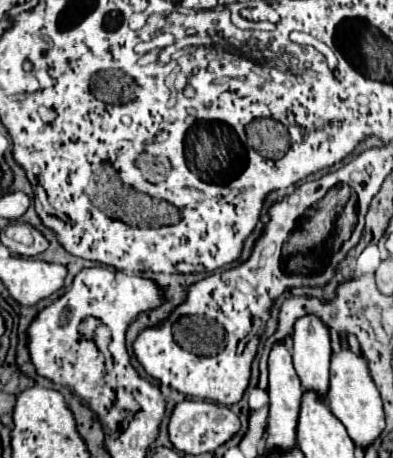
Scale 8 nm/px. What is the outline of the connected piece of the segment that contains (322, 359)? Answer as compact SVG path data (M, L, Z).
M316 314L298 318L292 334L292 358L304 390L316 390L322 396L328 392L330 354L330 334L324 322Z

